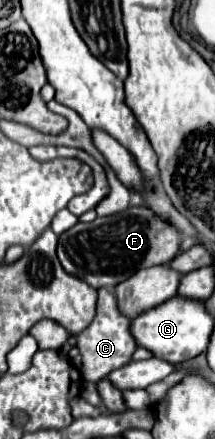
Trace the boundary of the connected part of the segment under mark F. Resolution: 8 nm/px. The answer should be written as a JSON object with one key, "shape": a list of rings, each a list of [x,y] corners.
{"shape":[[[133,205],[111,217],[97,217],[93,223],[77,223],[59,235],[57,257],[67,273],[83,279],[93,289],[115,287],[139,269],[165,265],[179,253],[181,235],[169,223],[157,219],[145,205]]]}

